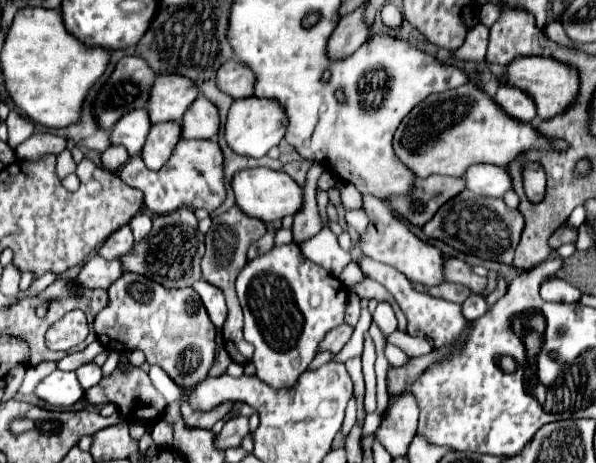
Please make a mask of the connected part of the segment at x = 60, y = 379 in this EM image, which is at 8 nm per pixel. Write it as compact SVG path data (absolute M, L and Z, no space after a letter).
M56 369L48 377L44 377L36 385L34 395L52 407L68 407L68 405L74 405L80 397L84 397L84 393L78 385L76 373L60 371L60 369Z

